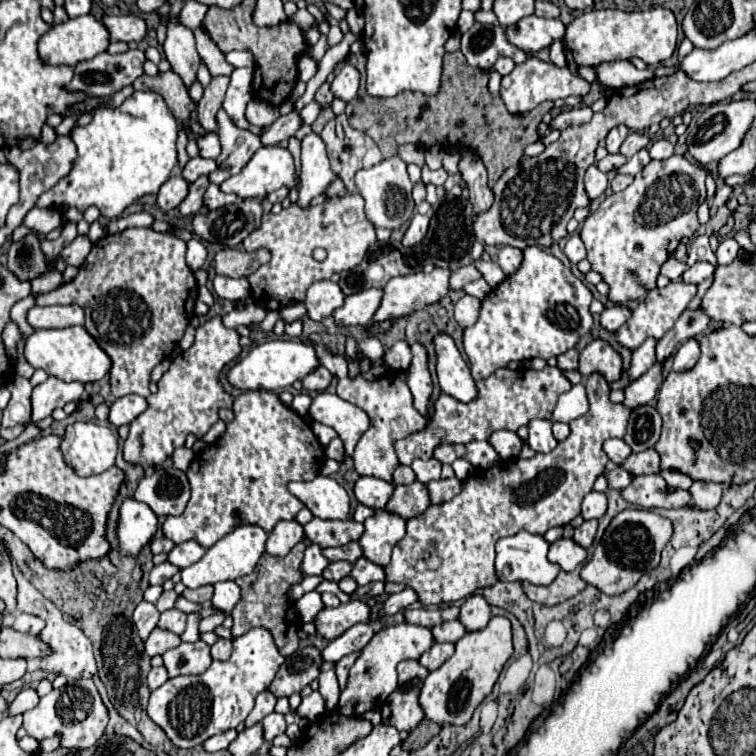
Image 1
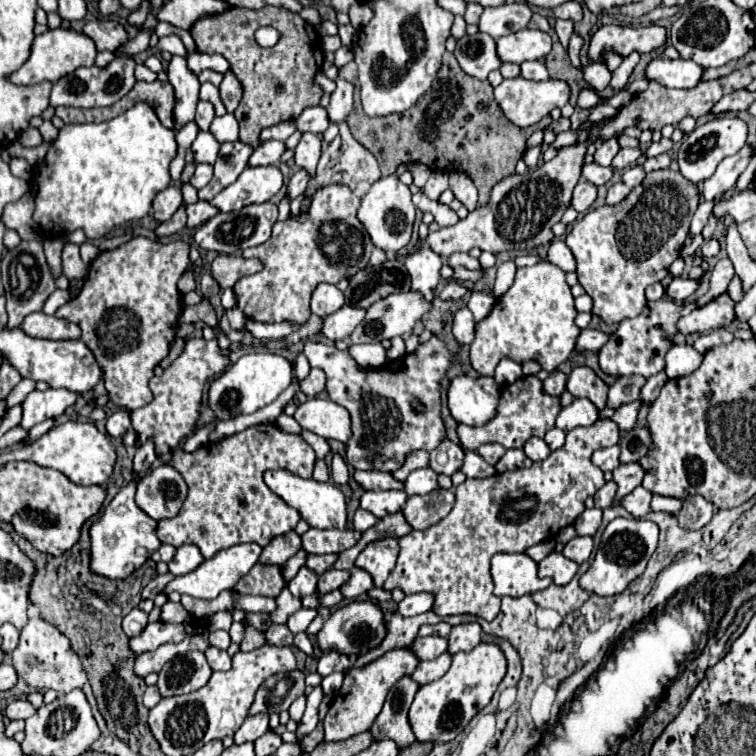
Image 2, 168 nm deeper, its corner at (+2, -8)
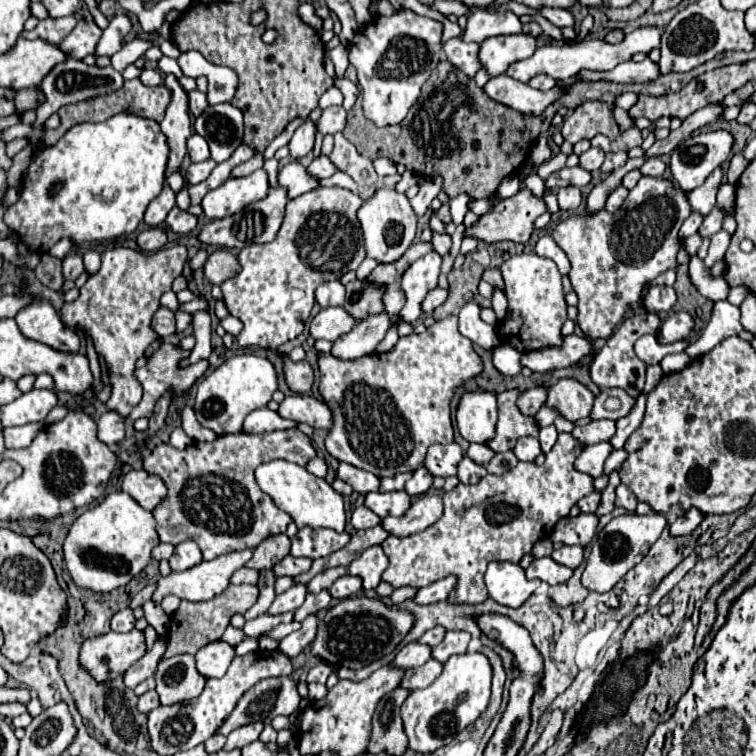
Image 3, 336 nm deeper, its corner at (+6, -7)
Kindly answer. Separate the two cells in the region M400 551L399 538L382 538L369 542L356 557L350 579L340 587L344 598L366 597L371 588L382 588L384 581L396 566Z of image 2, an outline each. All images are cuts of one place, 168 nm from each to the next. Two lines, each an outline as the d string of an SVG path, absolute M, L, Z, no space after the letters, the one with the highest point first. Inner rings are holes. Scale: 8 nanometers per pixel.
M382 538L369 542L356 557L355 567L372 576L375 588L382 588L384 581L396 566L400 551L399 538Z
M354 567L349 571L350 579L340 587L340 592L342 592L344 598L350 600L366 597L369 590L375 588L372 576L358 567Z

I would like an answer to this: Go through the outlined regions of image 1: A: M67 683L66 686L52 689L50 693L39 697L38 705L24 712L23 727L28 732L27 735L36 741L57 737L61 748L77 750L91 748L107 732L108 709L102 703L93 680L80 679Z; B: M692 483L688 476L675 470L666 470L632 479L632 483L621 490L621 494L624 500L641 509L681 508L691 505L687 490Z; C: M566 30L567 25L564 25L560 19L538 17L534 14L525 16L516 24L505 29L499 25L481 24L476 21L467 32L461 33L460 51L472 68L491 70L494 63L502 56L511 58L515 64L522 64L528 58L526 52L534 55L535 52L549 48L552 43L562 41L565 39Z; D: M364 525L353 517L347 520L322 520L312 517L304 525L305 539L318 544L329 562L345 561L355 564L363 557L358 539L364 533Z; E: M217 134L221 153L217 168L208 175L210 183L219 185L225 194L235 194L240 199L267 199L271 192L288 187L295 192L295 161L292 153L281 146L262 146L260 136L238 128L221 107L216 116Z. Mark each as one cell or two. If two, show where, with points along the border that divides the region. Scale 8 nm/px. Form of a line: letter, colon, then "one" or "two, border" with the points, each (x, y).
A: one
B: two, border (660, 473), (659, 475), (666, 484), (665, 488), (669, 492), (676, 489), (686, 490)
C: two, border (505, 29), (505, 37), (514, 46), (525, 52)
D: two, border (356, 541), (353, 540), (343, 545), (328, 546), (322, 549)
E: two, border (261, 145), (234, 175), (231, 175), (219, 185)

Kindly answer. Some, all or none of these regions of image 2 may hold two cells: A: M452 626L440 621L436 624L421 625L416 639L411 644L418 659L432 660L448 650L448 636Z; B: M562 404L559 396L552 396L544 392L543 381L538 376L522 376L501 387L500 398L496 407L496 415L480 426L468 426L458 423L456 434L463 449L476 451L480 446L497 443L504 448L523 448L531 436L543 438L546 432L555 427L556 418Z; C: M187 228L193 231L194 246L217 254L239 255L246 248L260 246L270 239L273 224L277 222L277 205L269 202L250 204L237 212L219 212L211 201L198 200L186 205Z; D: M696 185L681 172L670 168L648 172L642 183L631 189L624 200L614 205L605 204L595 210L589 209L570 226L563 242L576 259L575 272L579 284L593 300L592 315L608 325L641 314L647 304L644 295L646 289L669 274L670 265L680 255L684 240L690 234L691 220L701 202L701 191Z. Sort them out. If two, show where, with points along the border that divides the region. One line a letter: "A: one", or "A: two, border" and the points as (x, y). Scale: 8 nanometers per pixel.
A: two, border (417, 636), (436, 634), (447, 637)
B: one
C: two, border (219, 212), (205, 221), (192, 230)
D: one

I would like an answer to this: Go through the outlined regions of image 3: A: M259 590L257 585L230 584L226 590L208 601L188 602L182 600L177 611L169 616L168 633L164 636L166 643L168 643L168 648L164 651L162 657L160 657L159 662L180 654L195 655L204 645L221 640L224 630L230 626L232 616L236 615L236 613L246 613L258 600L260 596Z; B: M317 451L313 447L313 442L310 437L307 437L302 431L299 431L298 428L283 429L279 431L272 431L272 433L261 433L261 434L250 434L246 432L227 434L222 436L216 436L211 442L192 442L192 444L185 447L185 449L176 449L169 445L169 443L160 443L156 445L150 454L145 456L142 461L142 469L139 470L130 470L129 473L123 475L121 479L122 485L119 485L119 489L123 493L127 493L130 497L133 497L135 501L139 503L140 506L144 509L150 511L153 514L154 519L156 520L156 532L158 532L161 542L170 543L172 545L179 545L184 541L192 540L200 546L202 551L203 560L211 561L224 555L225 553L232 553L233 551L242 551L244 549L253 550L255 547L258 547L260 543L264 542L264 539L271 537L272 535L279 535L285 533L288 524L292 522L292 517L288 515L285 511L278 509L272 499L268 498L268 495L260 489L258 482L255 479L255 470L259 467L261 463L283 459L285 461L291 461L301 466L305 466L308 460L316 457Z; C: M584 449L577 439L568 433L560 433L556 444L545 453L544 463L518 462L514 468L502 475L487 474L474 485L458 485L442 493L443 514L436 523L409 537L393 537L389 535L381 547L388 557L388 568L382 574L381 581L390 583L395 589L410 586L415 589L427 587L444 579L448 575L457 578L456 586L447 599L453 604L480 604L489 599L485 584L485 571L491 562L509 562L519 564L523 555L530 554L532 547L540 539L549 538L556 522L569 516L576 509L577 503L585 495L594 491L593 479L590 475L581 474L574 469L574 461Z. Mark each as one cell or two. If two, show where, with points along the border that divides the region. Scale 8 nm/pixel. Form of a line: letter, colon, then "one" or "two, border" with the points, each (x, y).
A: one
B: two, border (142, 469), (156, 474), (166, 487), (166, 494), (151, 512)
C: one

